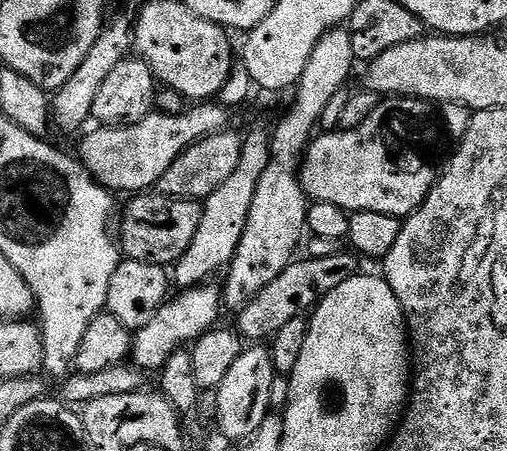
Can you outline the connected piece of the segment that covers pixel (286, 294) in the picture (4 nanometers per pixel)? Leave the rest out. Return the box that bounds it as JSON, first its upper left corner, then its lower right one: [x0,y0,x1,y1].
[235,250,358,341]

